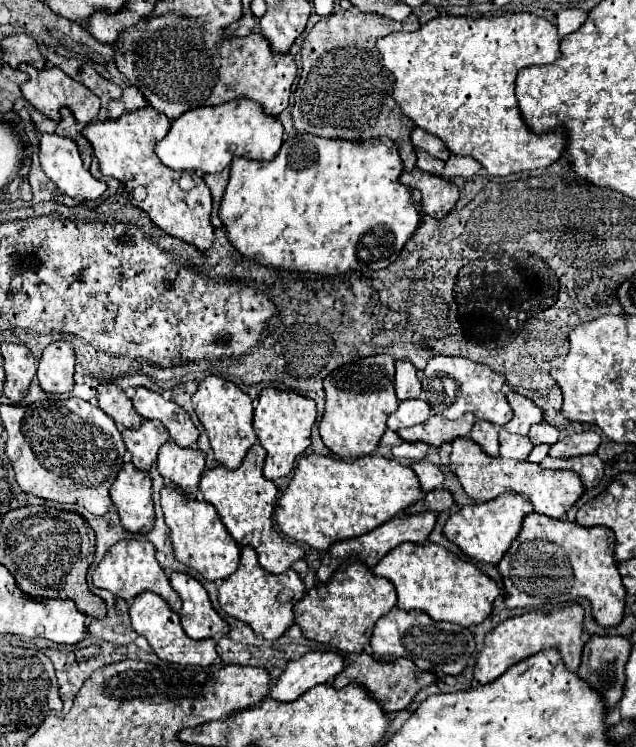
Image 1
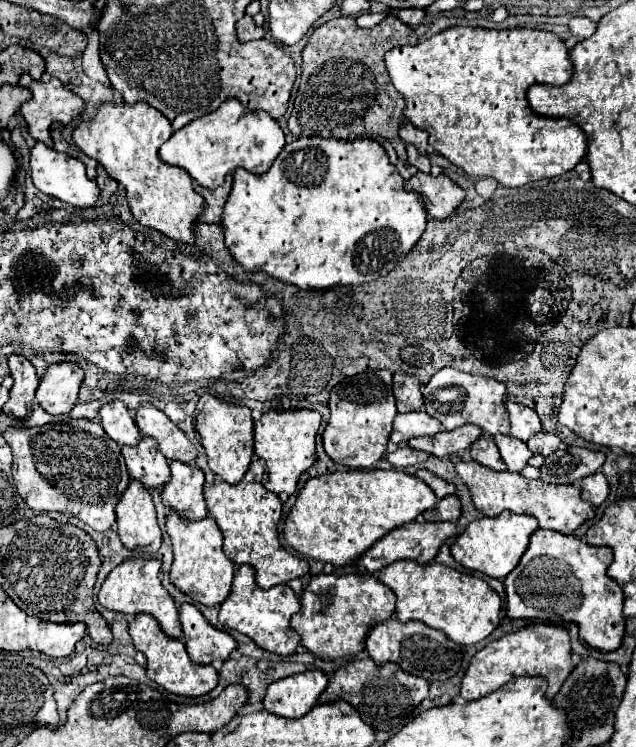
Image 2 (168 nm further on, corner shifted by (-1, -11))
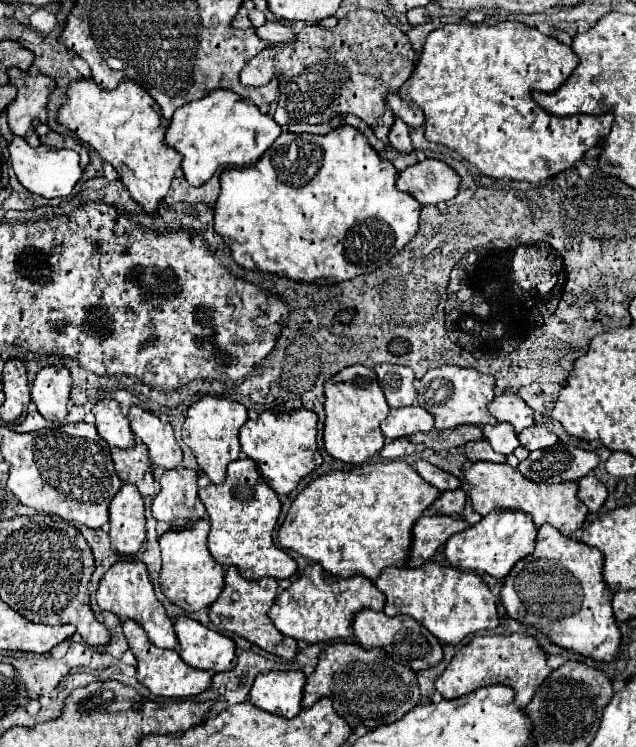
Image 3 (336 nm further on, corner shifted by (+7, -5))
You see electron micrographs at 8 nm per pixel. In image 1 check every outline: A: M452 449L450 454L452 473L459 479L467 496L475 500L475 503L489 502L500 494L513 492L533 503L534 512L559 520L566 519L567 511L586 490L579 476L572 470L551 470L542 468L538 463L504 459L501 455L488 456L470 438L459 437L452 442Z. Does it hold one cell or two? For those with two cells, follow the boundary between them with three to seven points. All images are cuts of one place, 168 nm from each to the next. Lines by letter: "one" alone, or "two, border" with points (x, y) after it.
A: one

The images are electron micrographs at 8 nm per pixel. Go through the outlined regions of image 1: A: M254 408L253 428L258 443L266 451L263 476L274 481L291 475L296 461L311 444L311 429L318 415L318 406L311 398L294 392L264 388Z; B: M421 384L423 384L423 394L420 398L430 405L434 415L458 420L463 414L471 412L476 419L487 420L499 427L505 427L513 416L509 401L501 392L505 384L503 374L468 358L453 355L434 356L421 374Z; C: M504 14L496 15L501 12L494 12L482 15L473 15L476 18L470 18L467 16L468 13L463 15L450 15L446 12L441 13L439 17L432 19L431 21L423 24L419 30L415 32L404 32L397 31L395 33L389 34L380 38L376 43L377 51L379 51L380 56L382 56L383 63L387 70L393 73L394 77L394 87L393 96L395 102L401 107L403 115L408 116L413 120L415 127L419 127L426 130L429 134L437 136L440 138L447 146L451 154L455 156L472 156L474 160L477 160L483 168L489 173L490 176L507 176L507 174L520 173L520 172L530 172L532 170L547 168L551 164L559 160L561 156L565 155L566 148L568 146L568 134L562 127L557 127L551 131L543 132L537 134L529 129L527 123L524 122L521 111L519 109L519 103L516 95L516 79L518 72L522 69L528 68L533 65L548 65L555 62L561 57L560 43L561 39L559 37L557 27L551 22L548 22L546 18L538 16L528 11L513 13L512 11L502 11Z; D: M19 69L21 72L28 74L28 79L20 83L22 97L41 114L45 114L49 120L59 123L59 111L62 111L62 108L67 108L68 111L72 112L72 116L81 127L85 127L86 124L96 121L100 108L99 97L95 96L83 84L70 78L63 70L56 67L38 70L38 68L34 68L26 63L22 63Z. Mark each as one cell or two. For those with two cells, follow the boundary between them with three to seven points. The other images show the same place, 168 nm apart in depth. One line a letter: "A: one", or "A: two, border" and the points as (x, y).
A: one
B: one
C: one
D: one

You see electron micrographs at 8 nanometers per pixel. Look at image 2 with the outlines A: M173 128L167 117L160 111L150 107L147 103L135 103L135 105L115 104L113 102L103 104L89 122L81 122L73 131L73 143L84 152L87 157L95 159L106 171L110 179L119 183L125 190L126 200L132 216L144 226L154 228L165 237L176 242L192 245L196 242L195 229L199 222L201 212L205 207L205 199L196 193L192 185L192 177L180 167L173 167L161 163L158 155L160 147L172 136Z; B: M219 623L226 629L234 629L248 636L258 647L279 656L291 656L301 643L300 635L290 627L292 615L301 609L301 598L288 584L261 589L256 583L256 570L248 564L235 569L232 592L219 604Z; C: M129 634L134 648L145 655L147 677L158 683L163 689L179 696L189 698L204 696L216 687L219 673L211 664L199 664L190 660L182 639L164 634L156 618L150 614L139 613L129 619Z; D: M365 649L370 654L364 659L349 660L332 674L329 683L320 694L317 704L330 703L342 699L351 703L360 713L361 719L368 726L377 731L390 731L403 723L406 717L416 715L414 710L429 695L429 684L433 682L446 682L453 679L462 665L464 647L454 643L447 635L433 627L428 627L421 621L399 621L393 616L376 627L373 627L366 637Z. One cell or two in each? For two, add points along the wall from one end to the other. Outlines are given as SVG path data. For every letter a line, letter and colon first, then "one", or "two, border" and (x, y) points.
A: one
B: one
C: one
D: two, border (369, 657), (377, 663), (395, 662), (404, 671), (420, 676), (428, 684)

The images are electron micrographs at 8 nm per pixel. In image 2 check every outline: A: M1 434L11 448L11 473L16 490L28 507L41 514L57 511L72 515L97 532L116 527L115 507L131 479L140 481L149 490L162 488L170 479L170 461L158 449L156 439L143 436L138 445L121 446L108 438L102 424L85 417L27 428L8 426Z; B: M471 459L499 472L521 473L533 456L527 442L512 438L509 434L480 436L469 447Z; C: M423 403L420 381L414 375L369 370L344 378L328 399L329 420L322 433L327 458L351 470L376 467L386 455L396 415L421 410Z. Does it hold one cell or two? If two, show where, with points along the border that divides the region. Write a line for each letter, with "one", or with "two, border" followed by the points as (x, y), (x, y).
A: two, border (121, 446), (120, 451), (131, 478)
B: two, border (493, 436), (492, 438), (500, 458), (507, 469)
C: two, border (393, 373), (391, 389), (398, 413)

